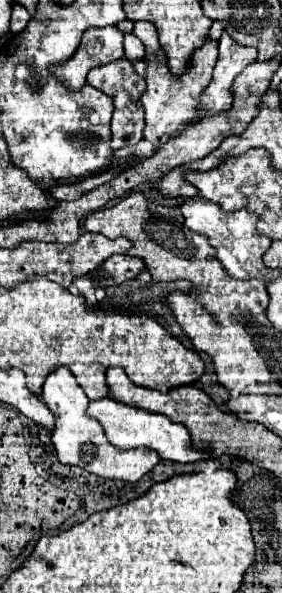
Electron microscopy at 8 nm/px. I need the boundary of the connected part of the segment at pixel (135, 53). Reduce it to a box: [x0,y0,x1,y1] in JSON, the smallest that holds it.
[124,33,145,62]

